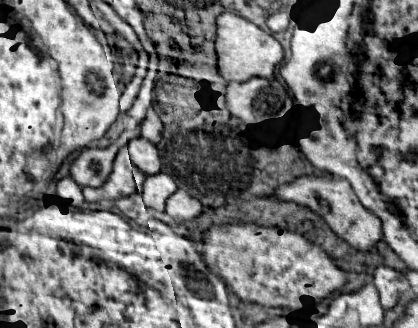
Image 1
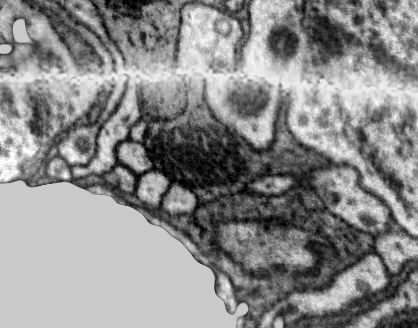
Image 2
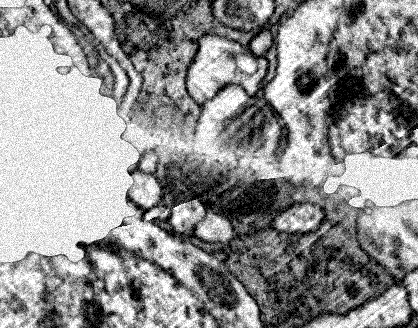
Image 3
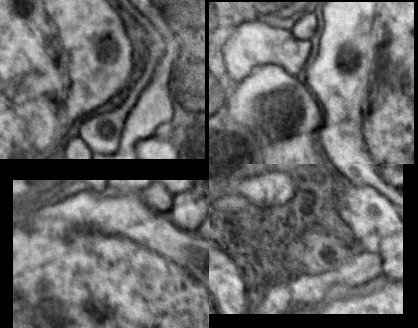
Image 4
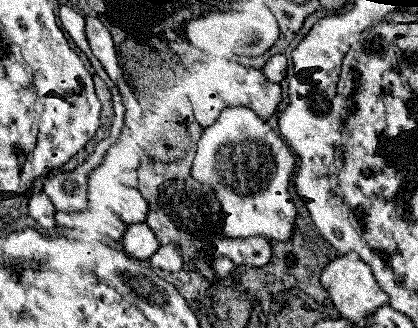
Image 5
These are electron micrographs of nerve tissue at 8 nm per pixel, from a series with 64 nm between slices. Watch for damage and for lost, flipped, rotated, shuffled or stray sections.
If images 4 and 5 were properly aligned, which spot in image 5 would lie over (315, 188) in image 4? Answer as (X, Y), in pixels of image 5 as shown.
(296, 250)

